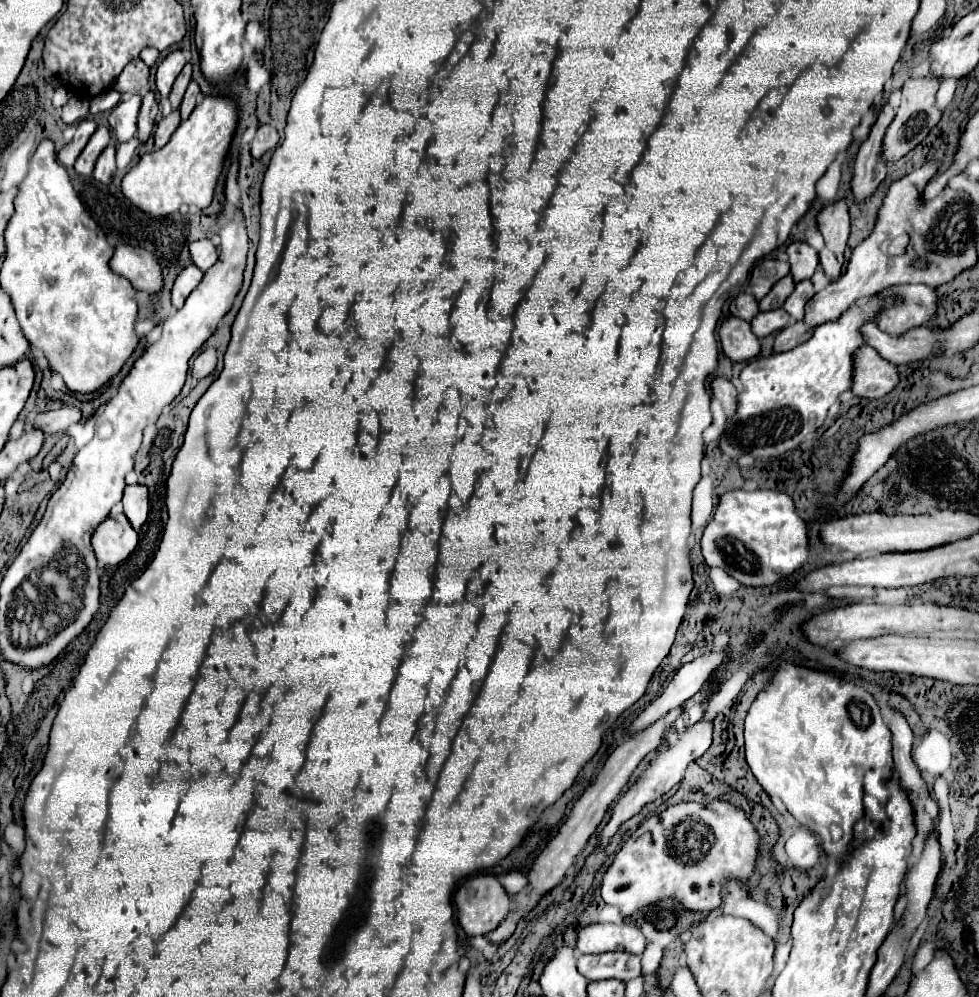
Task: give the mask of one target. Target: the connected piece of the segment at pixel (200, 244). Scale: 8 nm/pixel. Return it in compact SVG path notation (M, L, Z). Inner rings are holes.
M200 239L200 241L194 241L190 243L190 259L192 263L200 269L200 271L208 271L216 259L218 259L218 253L216 253L216 247L212 245L210 239Z

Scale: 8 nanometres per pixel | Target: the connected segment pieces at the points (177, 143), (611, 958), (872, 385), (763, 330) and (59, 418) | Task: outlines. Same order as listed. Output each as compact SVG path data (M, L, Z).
M204 97L192 115L180 123L166 147L142 155L138 165L126 173L122 181L124 197L150 217L168 217L180 211L182 205L206 209L212 201L214 185L222 171L222 161L236 129L236 121L238 113L234 101Z
M624 951L600 953L600 955L580 955L576 967L588 981L600 981L600 979L630 981L642 975L640 957L624 953Z
M864 345L854 355L854 383L852 391L858 397L878 399L898 385L898 369L894 363L882 359L878 351Z
M774 309L774 311L766 311L766 313L758 313L752 319L752 331L756 337L768 337L776 331L780 331L782 327L786 327L790 323L790 315L786 315L786 311L782 309Z
M62 407L58 411L44 411L38 413L34 419L28 421L28 427L34 429L38 427L44 435L56 435L58 431L64 431L66 427L74 425L80 421L80 409L76 407Z

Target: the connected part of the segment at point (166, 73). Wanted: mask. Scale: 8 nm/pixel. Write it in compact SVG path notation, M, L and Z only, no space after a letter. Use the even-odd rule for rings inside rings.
M174 51L170 53L158 67L158 73L156 73L156 87L158 87L158 93L166 99L170 95L170 89L172 89L172 83L176 81L178 73L182 71L182 67L186 65L186 59L182 55L182 51Z

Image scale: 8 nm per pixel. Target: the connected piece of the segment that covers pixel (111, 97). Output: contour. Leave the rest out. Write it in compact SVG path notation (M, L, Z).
M110 89L110 91L98 95L98 97L94 97L90 101L90 113L100 113L100 111L114 109L118 105L118 101L120 101L120 93L116 93L116 91Z

